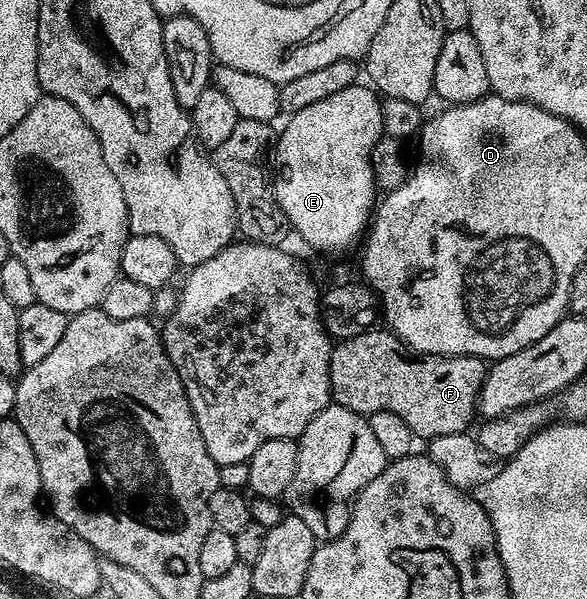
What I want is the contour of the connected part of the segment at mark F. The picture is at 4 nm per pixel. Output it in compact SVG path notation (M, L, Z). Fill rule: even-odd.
M373 327L339 342L330 359L332 401L355 413L394 411L417 438L465 432L478 413L486 365L479 357L414 353L395 333Z

